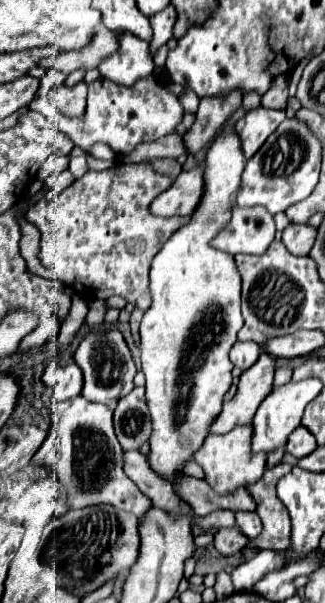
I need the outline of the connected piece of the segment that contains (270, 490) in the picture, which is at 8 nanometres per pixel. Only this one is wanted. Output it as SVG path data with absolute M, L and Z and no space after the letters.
M277 464L275 468L265 470L261 480L249 484L249 494L257 502L257 514L263 522L263 532L247 544L247 548L255 550L275 550L293 556L291 544L291 520L287 508L275 494L275 486L281 476L291 472L291 464Z

